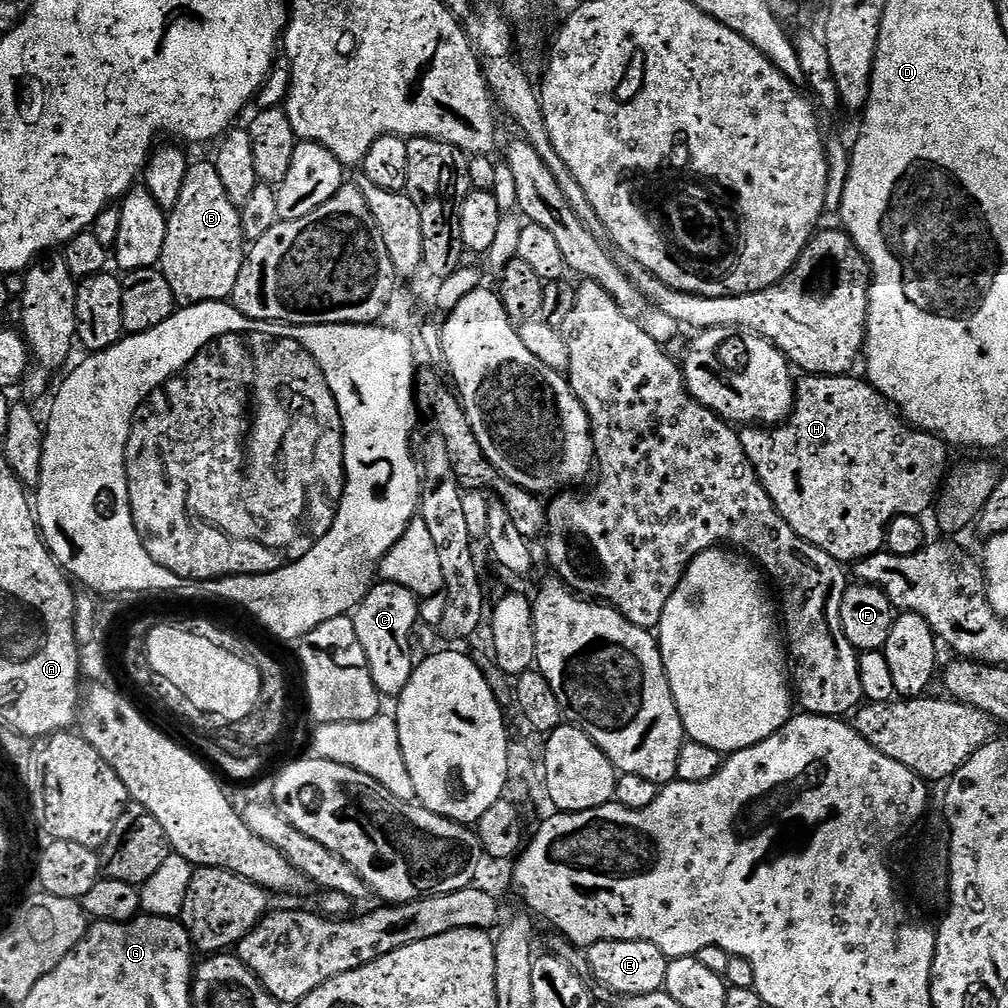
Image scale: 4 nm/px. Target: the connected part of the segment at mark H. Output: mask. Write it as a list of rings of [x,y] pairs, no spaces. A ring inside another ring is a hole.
[[[856,374],[846,376],[813,376],[803,377],[804,381],[796,384],[796,403],[792,409],[792,415],[779,426],[748,426],[740,432],[740,441],[747,454],[749,462],[754,466],[756,477],[762,482],[768,496],[774,502],[778,514],[796,531],[796,534],[806,542],[810,542],[818,550],[830,554],[830,558],[840,561],[841,565],[848,566],[853,562],[866,559],[877,552],[885,551],[888,538],[888,527],[892,520],[899,516],[923,517],[923,512],[933,507],[945,476],[950,471],[948,464],[949,445],[941,440],[934,432],[925,432],[922,428],[913,426],[905,420],[903,415],[882,395],[877,388],[872,387],[867,379],[856,377]]]

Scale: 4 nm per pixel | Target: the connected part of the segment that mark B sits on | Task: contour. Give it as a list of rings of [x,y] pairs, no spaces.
[[[189,163],[178,206],[166,216],[166,242],[158,265],[177,301],[185,305],[205,304],[231,297],[246,255],[240,214],[241,209],[228,197],[222,178],[218,178],[215,163]]]

